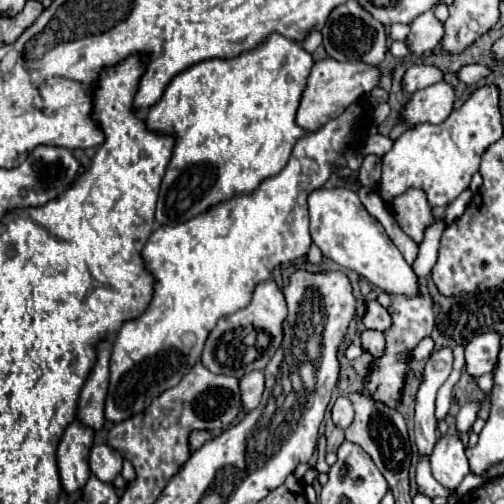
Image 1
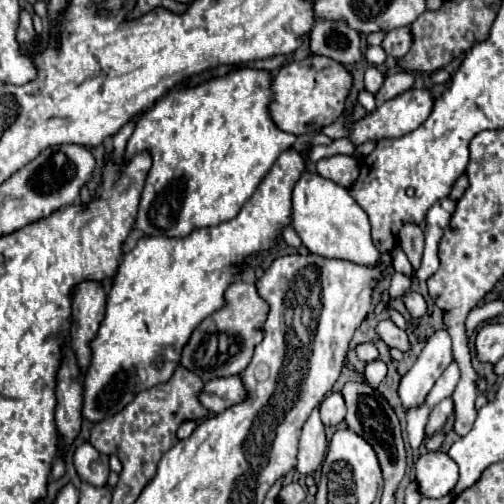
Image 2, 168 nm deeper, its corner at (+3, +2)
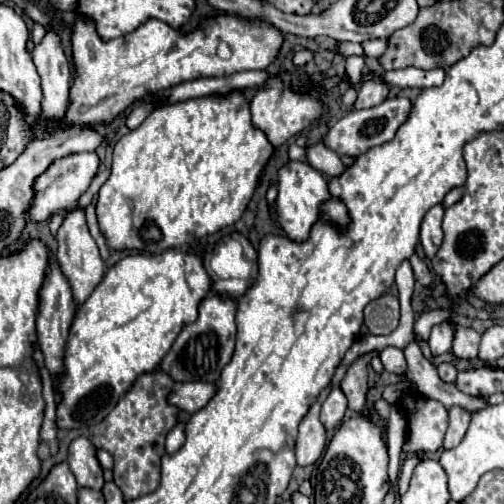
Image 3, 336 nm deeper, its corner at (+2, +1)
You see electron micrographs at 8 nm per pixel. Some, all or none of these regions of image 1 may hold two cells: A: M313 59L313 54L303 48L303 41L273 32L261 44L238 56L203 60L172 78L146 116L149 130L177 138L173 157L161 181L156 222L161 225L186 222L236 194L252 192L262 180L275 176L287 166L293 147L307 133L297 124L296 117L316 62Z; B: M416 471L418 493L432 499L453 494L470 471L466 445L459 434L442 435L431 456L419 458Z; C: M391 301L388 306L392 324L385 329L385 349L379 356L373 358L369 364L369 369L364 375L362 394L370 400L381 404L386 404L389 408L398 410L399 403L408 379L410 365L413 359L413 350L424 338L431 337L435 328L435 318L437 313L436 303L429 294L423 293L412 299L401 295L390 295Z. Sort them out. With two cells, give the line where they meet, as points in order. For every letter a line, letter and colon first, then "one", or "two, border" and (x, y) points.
A: one
B: two, border (428, 458), (427, 461), (432, 475), (441, 484), (453, 489)
C: one

